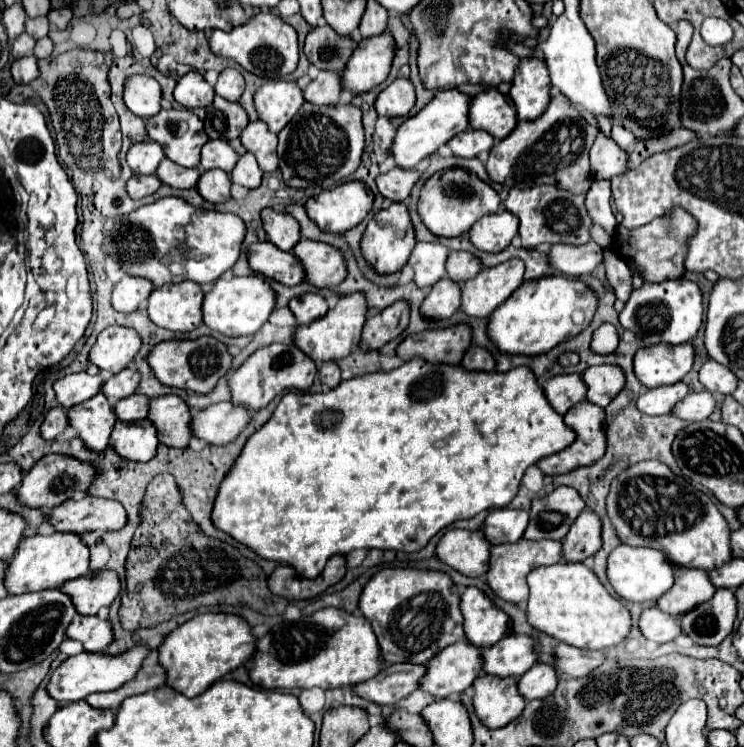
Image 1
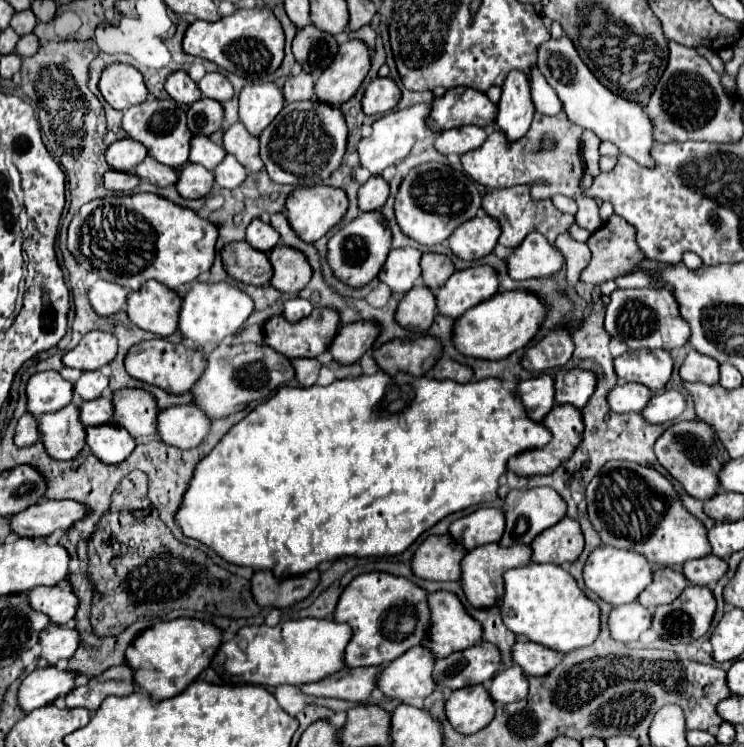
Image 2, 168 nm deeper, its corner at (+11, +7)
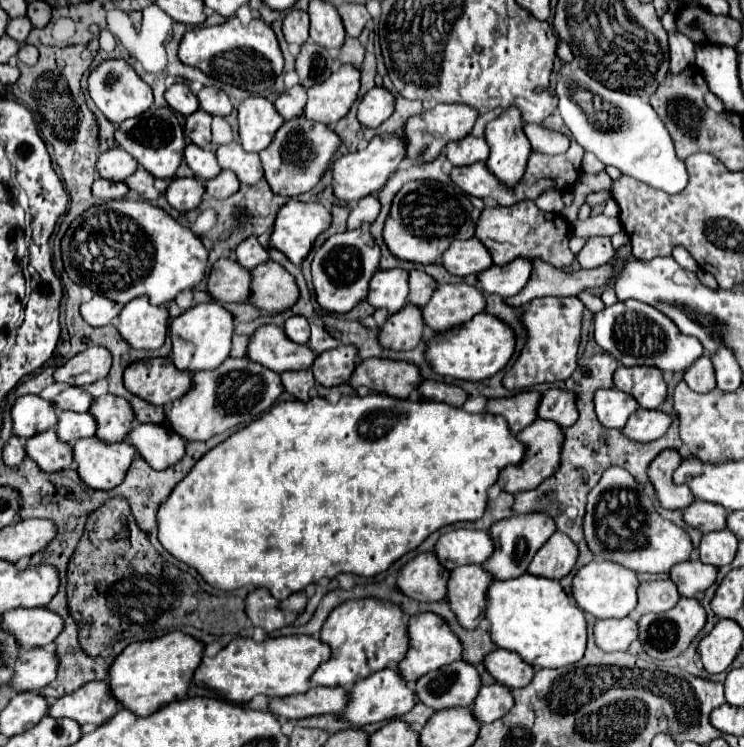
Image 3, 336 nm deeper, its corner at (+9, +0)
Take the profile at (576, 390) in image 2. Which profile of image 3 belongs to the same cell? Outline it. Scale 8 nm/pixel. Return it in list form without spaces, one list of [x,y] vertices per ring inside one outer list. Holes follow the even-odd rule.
[[[548,389],[542,393],[538,417],[556,421],[560,427],[570,427],[578,421],[578,409],[574,407],[574,395],[562,389]]]

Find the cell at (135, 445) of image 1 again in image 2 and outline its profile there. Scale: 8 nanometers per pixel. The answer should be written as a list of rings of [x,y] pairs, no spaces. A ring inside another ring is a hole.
[[[114,424],[86,428],[86,446],[100,462],[108,466],[124,462],[136,448],[134,438],[128,436],[124,428],[116,428]]]

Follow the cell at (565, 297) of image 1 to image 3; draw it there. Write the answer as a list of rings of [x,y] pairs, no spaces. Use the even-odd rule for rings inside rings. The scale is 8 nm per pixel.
[[[478,313],[470,323],[464,323],[460,327],[452,327],[450,331],[436,333],[428,341],[426,359],[434,367],[434,371],[442,377],[462,379],[462,381],[482,381],[506,367],[510,357],[514,355],[516,337],[514,329],[500,321],[498,317],[490,313]]]

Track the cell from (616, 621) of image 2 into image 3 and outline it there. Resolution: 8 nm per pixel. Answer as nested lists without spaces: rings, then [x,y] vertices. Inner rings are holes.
[[[632,617],[602,619],[594,627],[596,645],[602,651],[626,651],[632,641],[638,639],[638,621]]]

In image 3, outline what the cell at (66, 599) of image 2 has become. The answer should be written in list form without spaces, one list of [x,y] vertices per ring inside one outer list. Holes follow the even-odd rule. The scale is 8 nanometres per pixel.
[[[34,607],[34,609],[14,609],[6,611],[2,615],[2,627],[14,633],[20,647],[46,647],[54,643],[54,639],[62,633],[64,619],[46,609],[46,607]]]

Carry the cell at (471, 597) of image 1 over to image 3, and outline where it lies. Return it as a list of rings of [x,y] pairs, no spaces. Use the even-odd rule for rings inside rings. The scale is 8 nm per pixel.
[[[428,611],[428,613],[420,613],[418,617],[410,617],[410,625],[408,625],[408,635],[410,635],[410,649],[406,653],[406,657],[398,663],[400,673],[408,679],[410,685],[416,683],[416,679],[420,679],[422,675],[448,665],[452,661],[458,661],[458,655],[462,655],[462,643],[458,643],[458,639],[454,639],[454,633],[450,631],[450,625],[444,621],[444,617]]]

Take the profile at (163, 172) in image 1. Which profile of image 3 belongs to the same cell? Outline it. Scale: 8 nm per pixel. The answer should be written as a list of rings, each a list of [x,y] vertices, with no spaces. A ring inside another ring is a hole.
[[[138,167],[136,173],[132,173],[128,179],[126,179],[126,185],[130,189],[134,189],[140,197],[152,201],[152,199],[158,199],[162,193],[154,187],[154,175],[150,175],[144,167]]]

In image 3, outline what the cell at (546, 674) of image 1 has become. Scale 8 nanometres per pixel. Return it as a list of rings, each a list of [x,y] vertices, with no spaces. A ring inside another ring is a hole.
[[[492,683],[480,689],[472,705],[472,713],[484,725],[484,723],[492,723],[500,719],[502,715],[506,715],[510,707],[514,707],[514,697],[510,695],[510,689],[500,687],[500,683]]]

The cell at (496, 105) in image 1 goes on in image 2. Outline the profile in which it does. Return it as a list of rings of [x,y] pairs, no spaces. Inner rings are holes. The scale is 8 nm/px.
[[[452,88],[442,98],[432,102],[428,126],[434,132],[460,128],[466,124],[492,126],[496,120],[496,106],[486,94],[472,88]]]

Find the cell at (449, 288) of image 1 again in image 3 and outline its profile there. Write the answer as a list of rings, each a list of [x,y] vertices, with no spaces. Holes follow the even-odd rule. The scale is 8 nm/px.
[[[406,305],[402,311],[390,315],[388,321],[380,327],[380,343],[396,351],[414,349],[422,341],[424,327],[422,309]]]

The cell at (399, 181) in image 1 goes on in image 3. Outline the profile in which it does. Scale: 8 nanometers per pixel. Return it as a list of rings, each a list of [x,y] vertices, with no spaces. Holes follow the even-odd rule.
[[[368,195],[366,199],[360,199],[348,217],[348,229],[356,229],[372,223],[378,217],[378,211],[380,211],[380,203],[376,195]]]

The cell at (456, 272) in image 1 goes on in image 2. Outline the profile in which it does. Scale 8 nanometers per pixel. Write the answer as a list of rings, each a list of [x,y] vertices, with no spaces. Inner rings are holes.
[[[424,254],[420,260],[420,268],[422,268],[422,280],[432,292],[436,292],[454,272],[450,258],[442,254]]]

